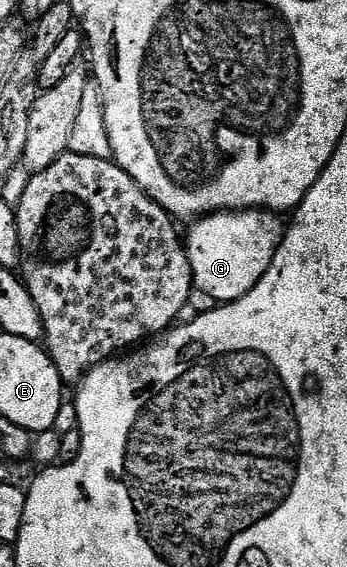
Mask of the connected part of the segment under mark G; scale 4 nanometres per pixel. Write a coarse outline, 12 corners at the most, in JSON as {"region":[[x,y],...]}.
{"region":[[265,209],[201,216],[184,239],[194,286],[231,303],[284,234]]}

